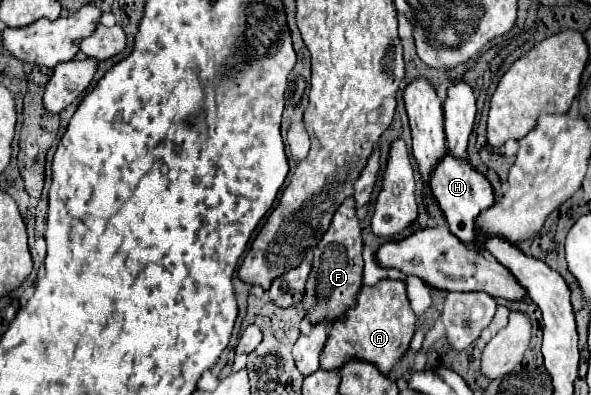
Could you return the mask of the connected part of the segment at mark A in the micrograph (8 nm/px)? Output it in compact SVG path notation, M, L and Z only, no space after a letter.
M383 278L375 286L363 286L357 294L357 304L351 306L343 318L331 324L331 332L321 354L321 366L325 370L337 370L349 358L359 358L377 364L383 374L389 374L407 352L415 326L417 314L409 306L407 286L403 280Z

